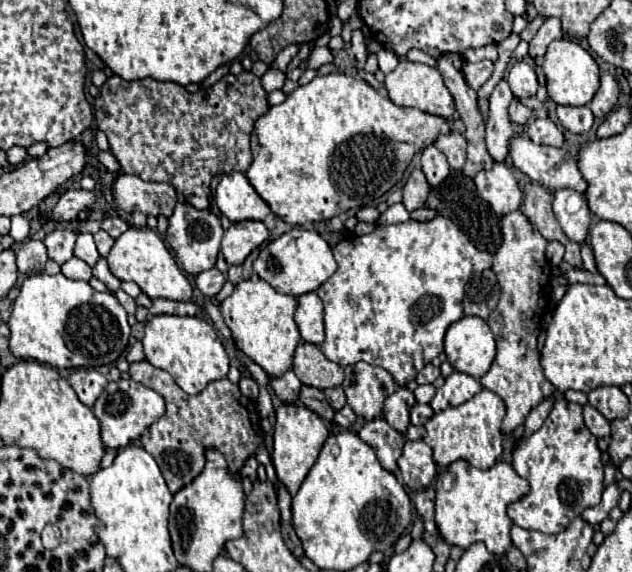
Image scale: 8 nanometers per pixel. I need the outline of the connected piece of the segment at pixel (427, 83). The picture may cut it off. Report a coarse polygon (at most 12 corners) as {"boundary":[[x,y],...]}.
{"boundary":[[402,59],[384,85],[398,107],[450,119],[438,69]]}

